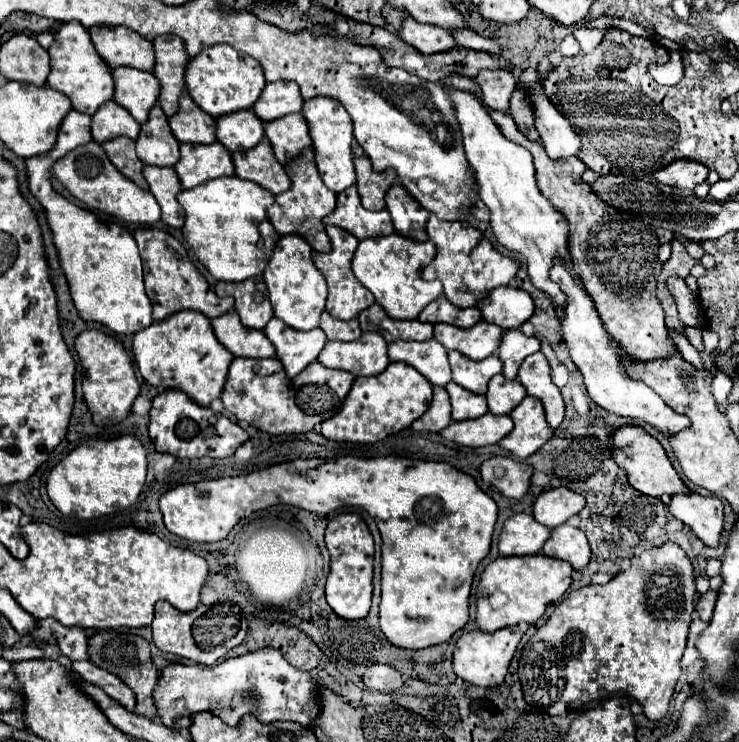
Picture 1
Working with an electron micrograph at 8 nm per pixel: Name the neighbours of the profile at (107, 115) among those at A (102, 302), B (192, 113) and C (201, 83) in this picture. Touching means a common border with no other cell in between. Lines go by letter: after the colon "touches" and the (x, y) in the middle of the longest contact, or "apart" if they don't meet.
A: touches (90, 128)
B: apart
C: apart

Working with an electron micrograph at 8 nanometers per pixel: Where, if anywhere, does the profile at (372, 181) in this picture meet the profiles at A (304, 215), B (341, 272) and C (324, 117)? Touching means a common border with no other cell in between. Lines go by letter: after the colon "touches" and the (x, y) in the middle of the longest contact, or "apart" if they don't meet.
A: apart
B: apart
C: touches (355, 171)

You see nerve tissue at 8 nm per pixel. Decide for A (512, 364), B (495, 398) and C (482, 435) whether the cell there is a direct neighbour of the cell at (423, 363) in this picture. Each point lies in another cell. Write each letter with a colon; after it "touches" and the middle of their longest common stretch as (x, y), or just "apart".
A: apart
B: apart
C: apart

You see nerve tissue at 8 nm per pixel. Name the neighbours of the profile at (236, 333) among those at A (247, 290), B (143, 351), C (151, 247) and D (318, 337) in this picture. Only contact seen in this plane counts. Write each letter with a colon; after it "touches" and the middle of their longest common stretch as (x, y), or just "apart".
A: touches (244, 324)
B: touches (219, 341)
C: touches (222, 314)
D: touches (270, 341)

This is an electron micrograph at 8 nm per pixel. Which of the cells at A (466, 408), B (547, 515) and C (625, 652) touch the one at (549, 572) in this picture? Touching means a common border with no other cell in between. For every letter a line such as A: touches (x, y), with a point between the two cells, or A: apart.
A: apart
B: apart
C: touches (562, 598)

